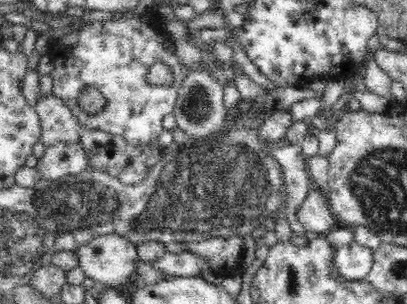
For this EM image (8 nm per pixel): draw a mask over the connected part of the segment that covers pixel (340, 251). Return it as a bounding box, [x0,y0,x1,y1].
[334,240,374,280]

